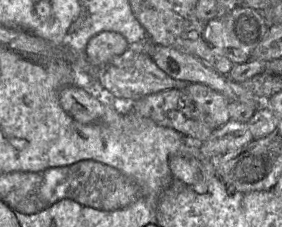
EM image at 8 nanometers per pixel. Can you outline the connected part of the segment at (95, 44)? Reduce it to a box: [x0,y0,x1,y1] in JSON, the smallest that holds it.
[86,31,129,66]

